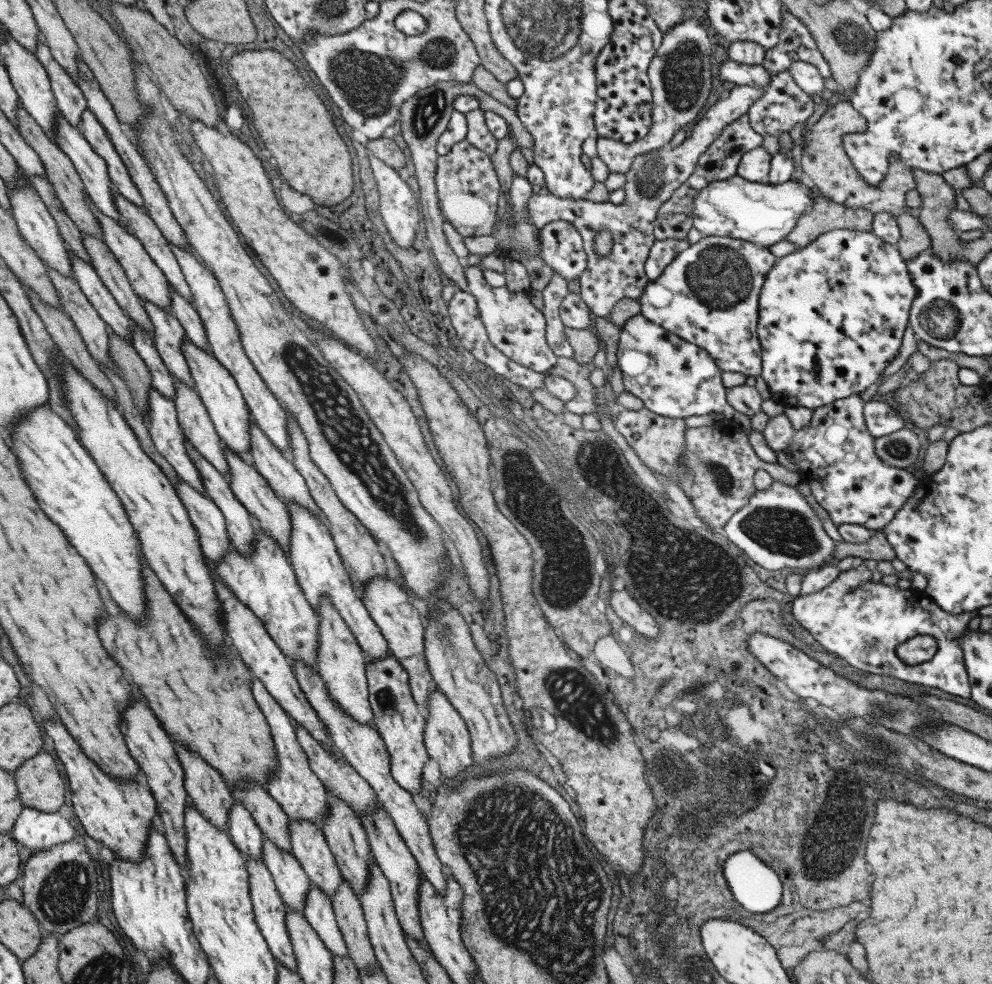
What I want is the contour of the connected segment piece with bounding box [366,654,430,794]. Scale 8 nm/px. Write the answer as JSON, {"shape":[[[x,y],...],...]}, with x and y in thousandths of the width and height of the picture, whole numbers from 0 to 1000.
{"shape":[[[397,666],[388,668],[381,673],[371,672],[369,675],[372,714],[376,722],[375,737],[388,754],[394,770],[394,786],[397,793],[407,803],[417,807],[424,802],[425,780],[433,769],[426,747],[429,727],[416,710],[411,684],[400,673]]]}

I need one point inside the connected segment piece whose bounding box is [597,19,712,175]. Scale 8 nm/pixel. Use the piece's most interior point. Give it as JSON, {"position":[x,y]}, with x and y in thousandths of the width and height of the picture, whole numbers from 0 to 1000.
{"position":[685,75]}

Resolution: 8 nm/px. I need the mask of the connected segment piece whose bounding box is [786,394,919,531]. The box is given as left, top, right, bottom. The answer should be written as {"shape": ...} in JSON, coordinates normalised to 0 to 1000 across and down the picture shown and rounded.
{"shape":[[[867,400],[842,407],[837,411],[822,415],[819,428],[805,438],[801,438],[798,449],[792,455],[804,470],[804,480],[808,490],[815,492],[823,510],[837,523],[843,536],[849,533],[863,533],[875,539],[889,540],[903,520],[922,501],[926,487],[913,477],[895,474],[881,458],[882,445],[875,439],[870,422],[871,408]]]}

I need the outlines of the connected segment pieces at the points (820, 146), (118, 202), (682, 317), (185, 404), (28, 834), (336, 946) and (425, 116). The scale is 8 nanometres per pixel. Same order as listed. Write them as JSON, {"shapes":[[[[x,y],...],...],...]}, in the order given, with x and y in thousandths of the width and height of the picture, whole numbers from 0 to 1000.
{"shapes":[[[[846,102],[809,138],[808,174],[821,185],[821,192],[839,205],[857,211],[871,211],[880,216],[895,215],[904,220],[912,209],[913,196],[923,192],[924,187],[916,169],[902,159],[896,164],[895,176],[889,187],[877,189],[871,185],[852,153],[850,138],[870,135],[873,131],[874,122],[871,118],[866,116],[855,102]]],[[[117,193],[114,197],[114,204],[121,216],[122,226],[125,226],[132,237],[141,244],[147,256],[166,278],[166,283],[170,285],[171,291],[175,292],[178,298],[195,311],[191,289],[170,251],[168,242],[162,237],[159,229],[143,210],[133,207]]],[[[708,240],[701,248],[689,254],[671,270],[661,285],[654,286],[643,305],[646,319],[655,327],[682,339],[688,346],[712,356],[730,378],[746,378],[754,382],[767,380],[767,350],[764,343],[765,299],[772,279],[783,265],[776,253],[744,242]]],[[[177,386],[175,392],[174,408],[186,445],[212,472],[218,475],[218,478],[230,485],[231,476],[225,449],[216,435],[206,410],[197,395],[188,389]]],[[[23,820],[10,849],[21,861],[26,860],[36,867],[75,854],[75,846],[71,833],[63,830],[58,823],[45,825]]],[[[314,896],[308,908],[305,930],[313,941],[321,948],[322,954],[334,970],[349,972],[352,970],[346,949],[343,947],[334,913]]],[[[441,83],[434,88],[422,91],[416,99],[411,100],[409,104],[403,108],[403,128],[404,136],[407,139],[407,144],[411,146],[411,152],[413,152],[413,159],[415,159],[415,165],[418,169],[418,181],[423,188],[423,205],[425,208],[425,220],[427,220],[428,233],[430,235],[430,243],[434,250],[435,264],[441,264],[440,270],[444,271],[446,276],[452,280],[452,283],[458,285],[463,291],[464,295],[472,295],[471,283],[469,282],[469,267],[452,248],[450,239],[447,235],[447,223],[443,203],[441,200],[441,192],[439,189],[439,173],[441,170],[441,144],[443,138],[450,132],[451,126],[455,121],[456,115],[458,115],[458,102],[463,98],[472,97],[479,98],[484,102],[484,111],[490,116],[494,113],[502,116],[506,119],[516,130],[517,138],[520,147],[523,150],[536,151],[538,148],[537,138],[530,132],[530,129],[526,126],[526,123],[521,118],[521,114],[514,112],[510,106],[502,104],[499,100],[496,100],[493,96],[490,96],[487,91],[484,91],[476,83]]]]}

